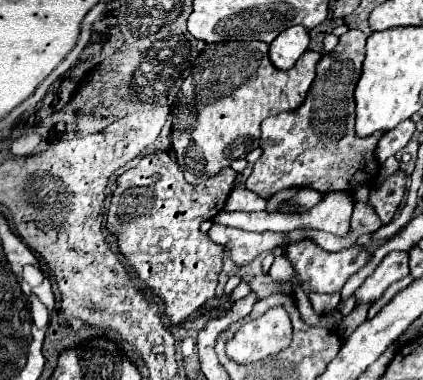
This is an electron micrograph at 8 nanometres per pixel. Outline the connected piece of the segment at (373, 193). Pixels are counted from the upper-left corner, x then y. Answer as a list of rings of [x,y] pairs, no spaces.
[[[346,31],[338,45],[318,61],[318,75],[308,89],[306,101],[296,111],[278,113],[262,121],[262,155],[246,179],[246,189],[270,199],[274,193],[290,187],[308,187],[326,195],[332,191],[354,193],[358,187],[366,185],[370,189],[368,203],[376,215],[382,223],[392,221],[404,199],[406,179],[384,181],[376,173],[380,163],[374,151],[382,133],[374,133],[372,137],[358,137],[354,133],[354,87],[362,75],[366,39],[368,35],[362,31]]]

